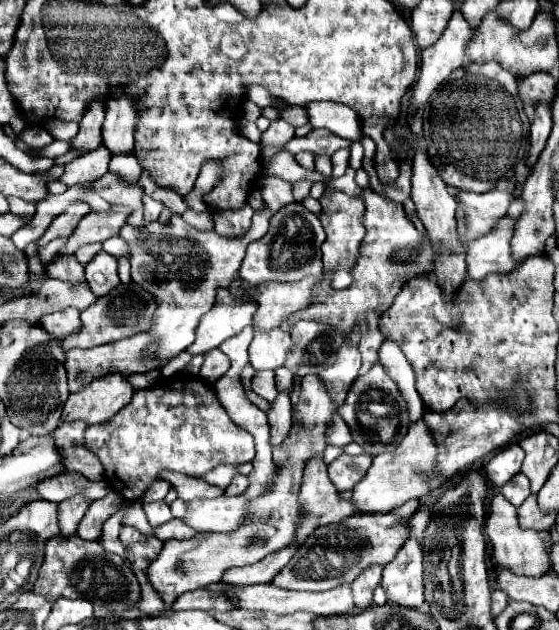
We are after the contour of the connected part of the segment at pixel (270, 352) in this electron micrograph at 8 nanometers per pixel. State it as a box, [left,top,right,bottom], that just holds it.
[248,325,290,369]

